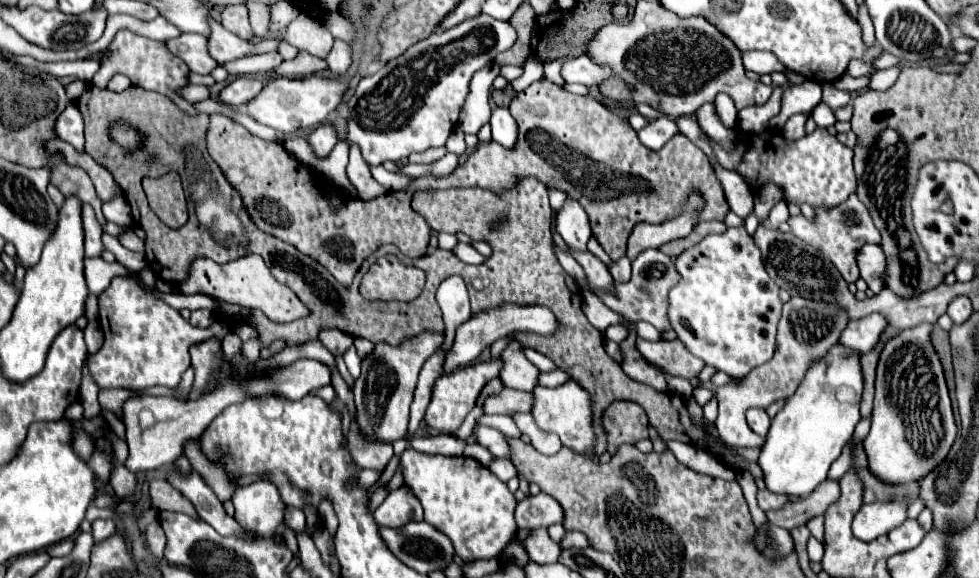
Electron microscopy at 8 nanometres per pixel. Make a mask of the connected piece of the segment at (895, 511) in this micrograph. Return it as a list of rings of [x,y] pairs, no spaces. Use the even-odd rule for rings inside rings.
[[[906,499],[888,501],[888,503],[884,503],[884,501],[866,503],[856,513],[852,531],[858,539],[872,541],[872,539],[884,535],[884,531],[888,531],[890,527],[898,527],[900,523],[904,523],[904,519],[908,517],[906,511],[908,511]]]

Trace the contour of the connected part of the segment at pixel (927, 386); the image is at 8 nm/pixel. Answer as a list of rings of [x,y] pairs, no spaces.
[[[920,323],[916,327],[898,331],[896,337],[884,343],[880,351],[880,361],[876,369],[876,395],[874,395],[874,411],[872,411],[872,427],[868,437],[864,439],[864,449],[868,455],[870,471],[888,483],[902,481],[918,481],[922,475],[932,471],[942,459],[948,455],[954,439],[956,439],[956,421],[952,415],[952,403],[946,387],[944,369],[940,357],[932,345],[932,325]]]

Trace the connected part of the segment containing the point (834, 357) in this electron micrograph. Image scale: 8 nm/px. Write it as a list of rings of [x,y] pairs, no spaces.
[[[836,343],[824,357],[810,363],[796,393],[786,399],[782,411],[772,419],[758,459],[770,491],[802,497],[812,493],[828,477],[830,465],[840,457],[860,421],[862,389],[860,351]]]

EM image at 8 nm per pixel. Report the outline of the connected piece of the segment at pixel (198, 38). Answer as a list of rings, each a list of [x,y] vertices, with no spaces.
[[[182,33],[180,37],[166,41],[166,45],[174,55],[180,55],[194,73],[210,75],[212,69],[218,67],[218,63],[208,53],[208,39],[202,35]]]

